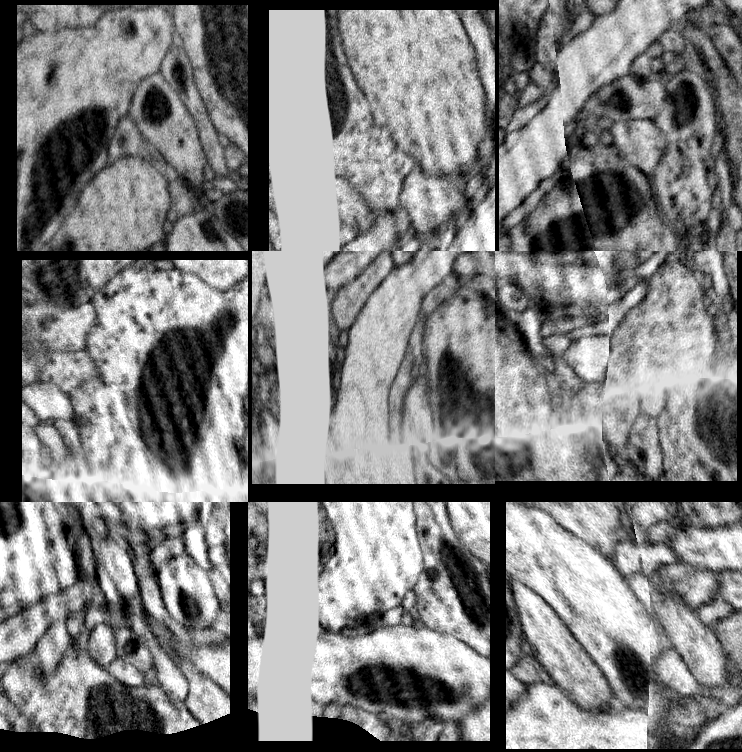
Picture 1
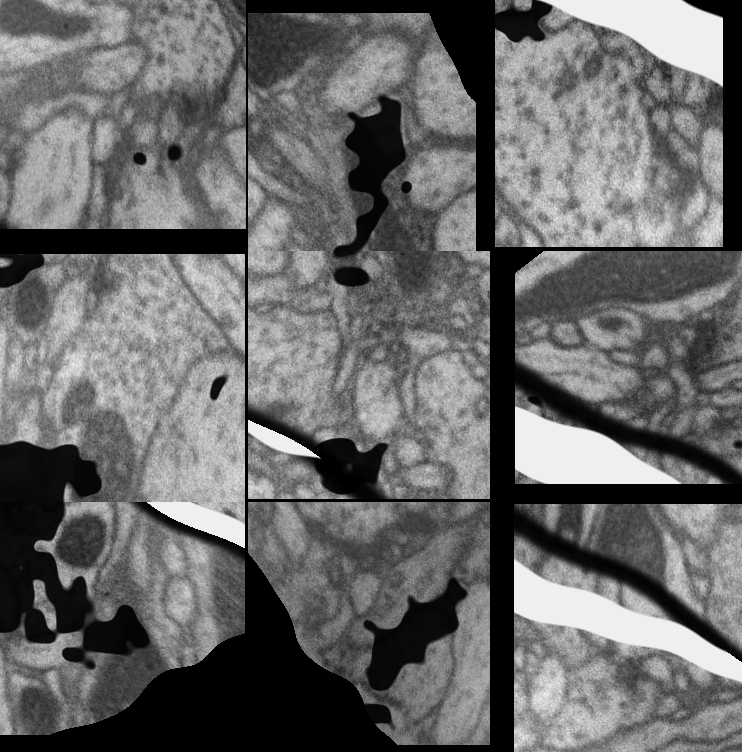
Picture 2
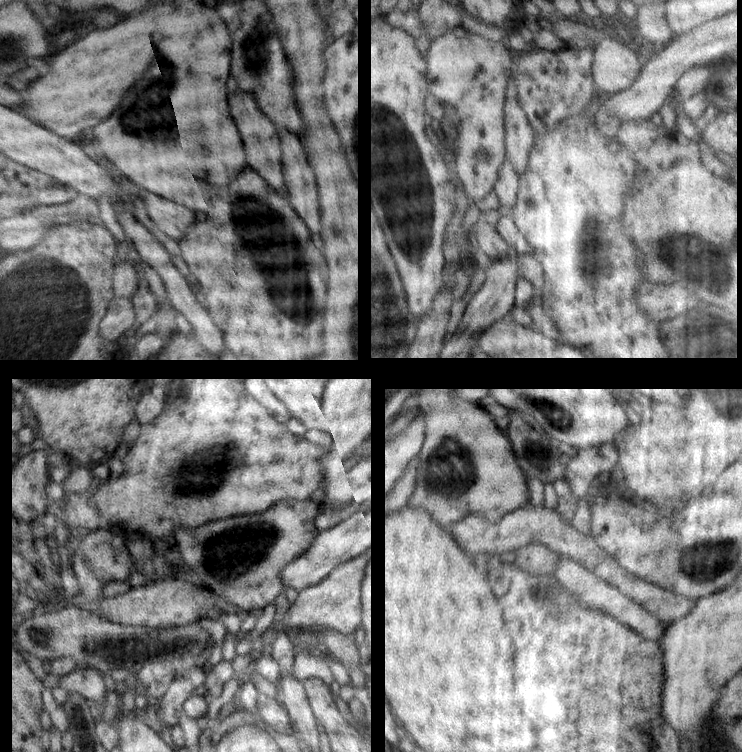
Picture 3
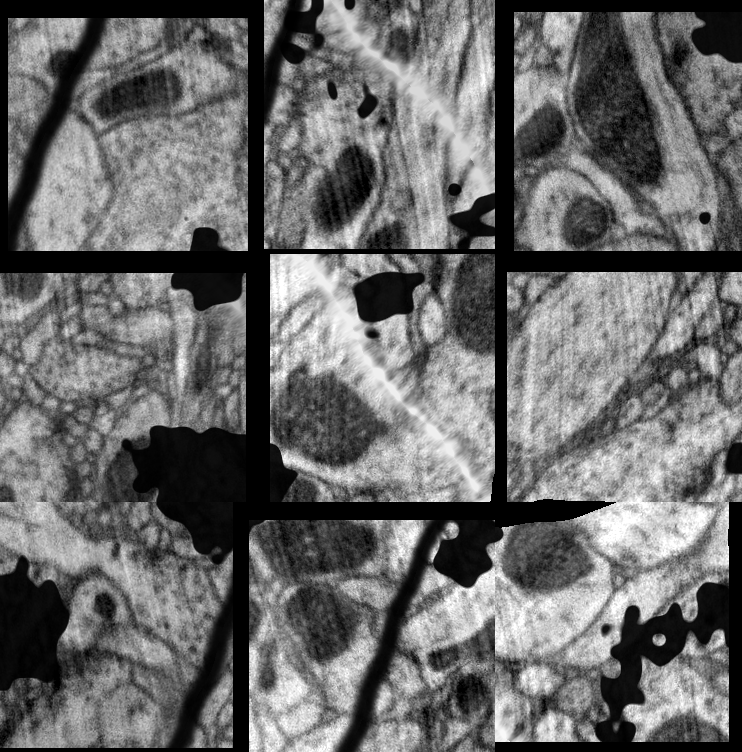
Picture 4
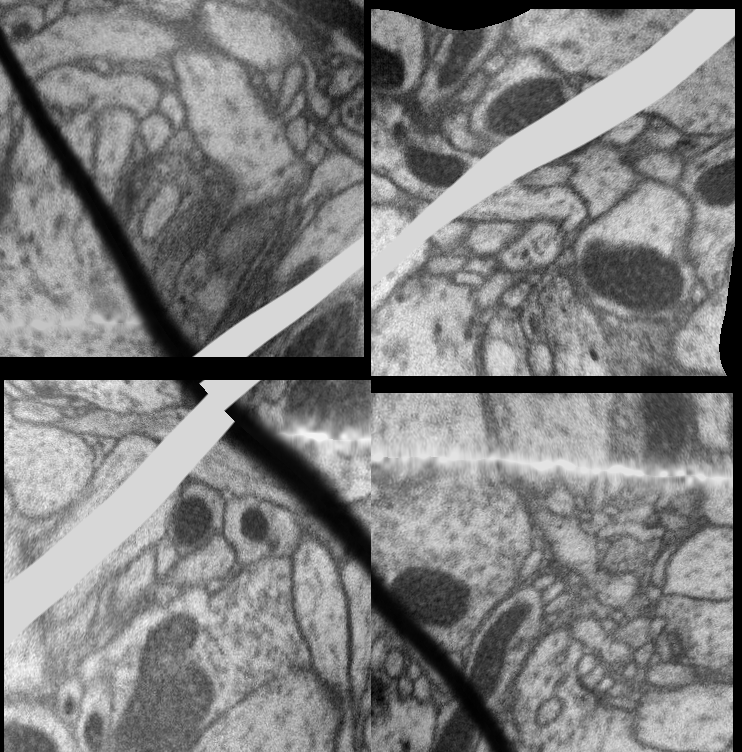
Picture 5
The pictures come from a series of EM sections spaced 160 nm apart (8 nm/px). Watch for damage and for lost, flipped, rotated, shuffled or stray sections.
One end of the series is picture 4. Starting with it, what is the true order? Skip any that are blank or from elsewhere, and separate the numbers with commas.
4, 3, 1, 5, 2

